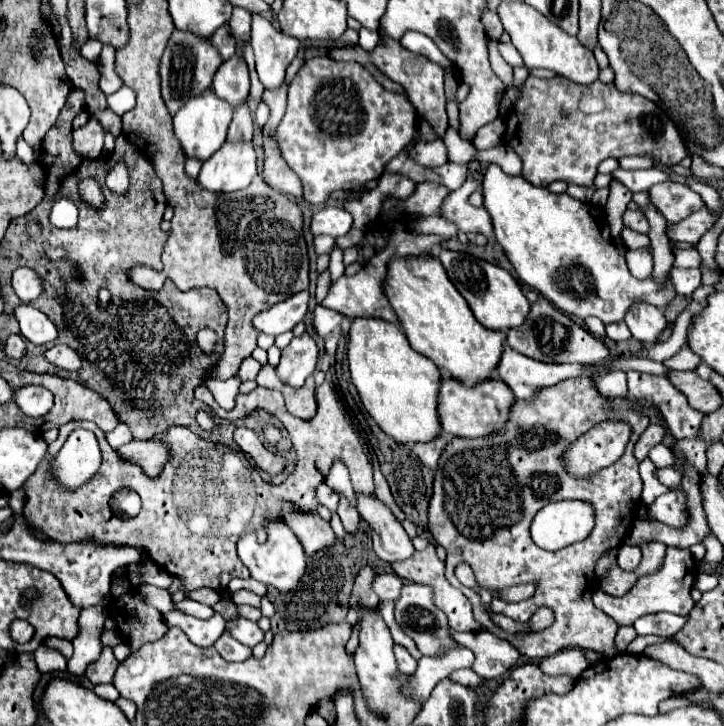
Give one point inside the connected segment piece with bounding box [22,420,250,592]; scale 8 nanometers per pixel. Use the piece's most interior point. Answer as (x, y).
(191, 544)

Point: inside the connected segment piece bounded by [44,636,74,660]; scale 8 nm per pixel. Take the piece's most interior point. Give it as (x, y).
(64, 646)

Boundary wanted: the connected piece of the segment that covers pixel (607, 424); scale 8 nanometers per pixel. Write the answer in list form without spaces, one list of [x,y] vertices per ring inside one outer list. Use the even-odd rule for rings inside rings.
[[[604,420],[596,424],[570,446],[570,452],[566,452],[564,462],[568,472],[576,476],[588,476],[614,464],[618,456],[624,454],[630,434],[632,428],[628,422]]]

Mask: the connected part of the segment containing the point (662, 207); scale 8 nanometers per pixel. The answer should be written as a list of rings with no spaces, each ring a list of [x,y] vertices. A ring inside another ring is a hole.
[[[672,180],[654,184],[648,190],[648,196],[650,196],[650,204],[666,218],[668,224],[678,224],[686,216],[690,216],[690,212],[704,206],[702,198],[696,192]]]

